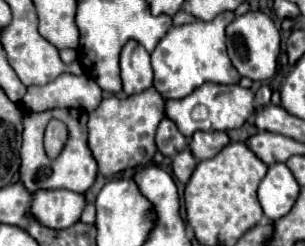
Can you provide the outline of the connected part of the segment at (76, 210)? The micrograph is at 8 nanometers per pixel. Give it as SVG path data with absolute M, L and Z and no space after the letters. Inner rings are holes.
M38 189L32 199L30 213L50 229L66 229L74 225L86 207L84 193L68 189Z

